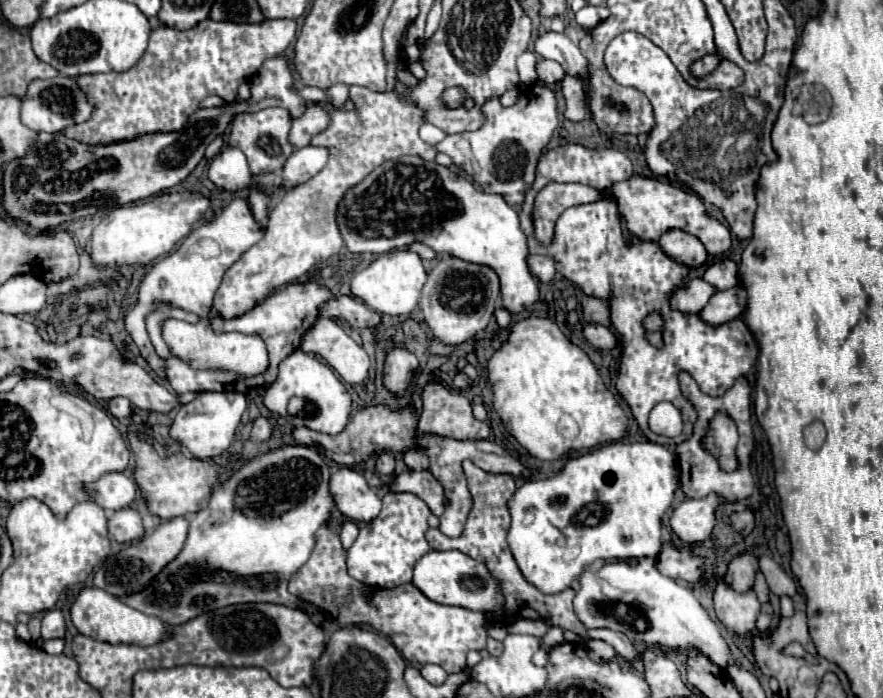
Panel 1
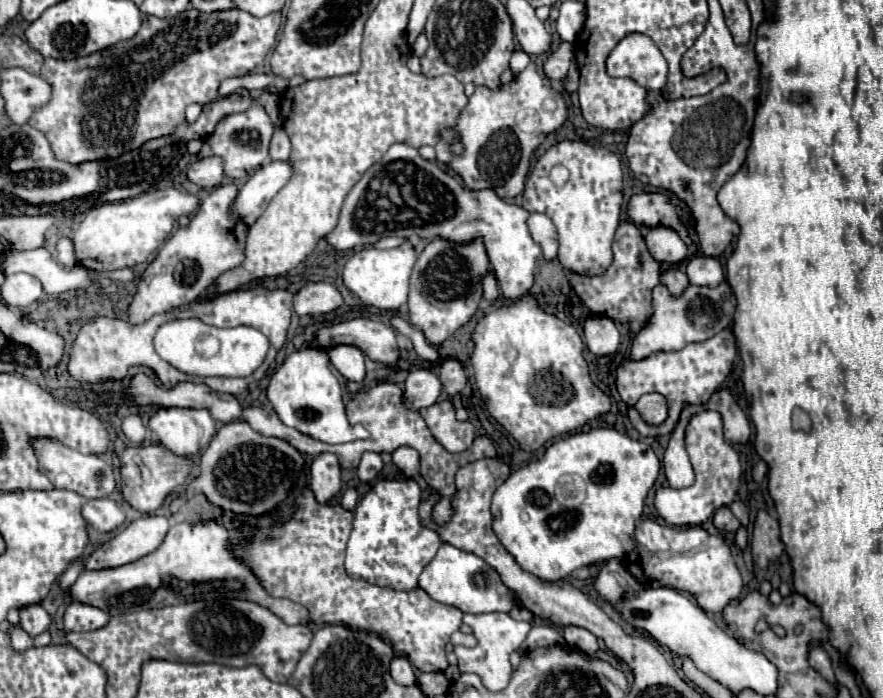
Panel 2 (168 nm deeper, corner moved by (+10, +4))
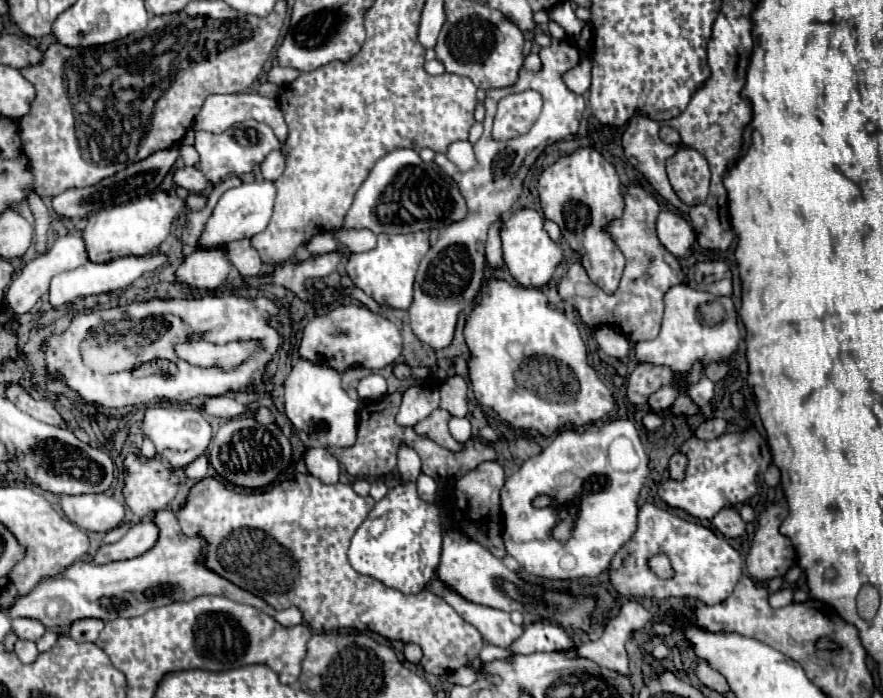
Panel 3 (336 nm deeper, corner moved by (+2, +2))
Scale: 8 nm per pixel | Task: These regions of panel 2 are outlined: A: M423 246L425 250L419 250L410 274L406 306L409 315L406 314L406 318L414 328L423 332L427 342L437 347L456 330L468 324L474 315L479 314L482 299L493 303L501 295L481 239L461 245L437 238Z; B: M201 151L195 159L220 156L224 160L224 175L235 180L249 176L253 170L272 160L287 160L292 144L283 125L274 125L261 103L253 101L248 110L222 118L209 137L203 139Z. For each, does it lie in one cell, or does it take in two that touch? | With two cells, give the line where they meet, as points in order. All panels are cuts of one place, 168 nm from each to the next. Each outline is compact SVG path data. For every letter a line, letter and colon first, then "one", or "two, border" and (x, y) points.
A: two, border (489, 269), (482, 279), (482, 298)
B: two, border (275, 126), (267, 149), (270, 160)

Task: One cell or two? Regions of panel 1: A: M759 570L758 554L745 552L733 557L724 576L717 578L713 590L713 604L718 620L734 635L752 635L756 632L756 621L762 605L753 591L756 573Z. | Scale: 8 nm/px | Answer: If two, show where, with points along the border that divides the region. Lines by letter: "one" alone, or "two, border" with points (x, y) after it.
A: two, border (724, 576), (723, 579), (736, 591), (741, 592), (749, 588), (752, 589)

